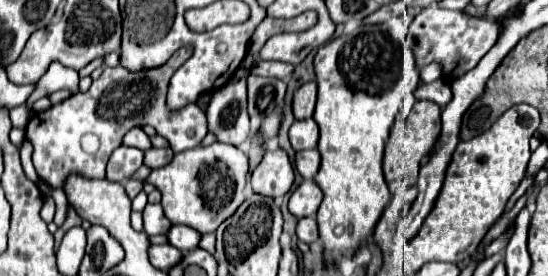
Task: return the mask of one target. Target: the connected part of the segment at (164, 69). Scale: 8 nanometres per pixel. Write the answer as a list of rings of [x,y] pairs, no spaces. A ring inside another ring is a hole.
[[[191,48],[177,50],[163,66],[153,70],[141,70],[133,74],[125,66],[105,68],[101,78],[93,80],[87,92],[79,92],[51,106],[45,112],[35,114],[25,132],[27,140],[33,144],[33,166],[39,178],[51,188],[65,188],[71,174],[83,178],[105,178],[105,166],[109,154],[123,144],[123,136],[137,126],[153,126],[159,136],[167,138],[173,152],[183,152],[195,148],[207,134],[205,112],[197,104],[183,106],[181,110],[169,110],[165,96],[169,78],[191,56]],[[89,136],[95,138],[95,148],[89,148]]]

